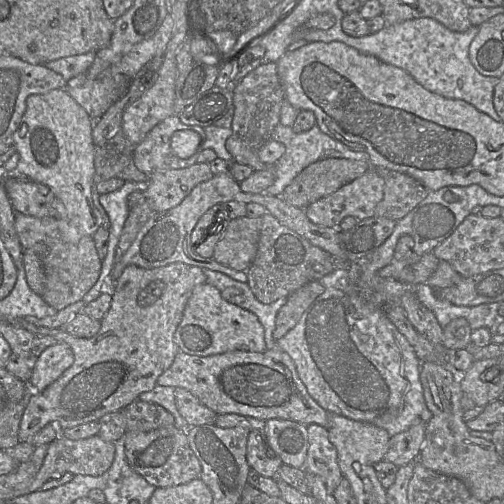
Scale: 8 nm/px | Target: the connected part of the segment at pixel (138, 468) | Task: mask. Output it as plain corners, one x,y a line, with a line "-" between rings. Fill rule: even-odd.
173,425
149,432
126,431
123,439
129,466
156,488
177,486
201,478
201,464
189,445
186,430

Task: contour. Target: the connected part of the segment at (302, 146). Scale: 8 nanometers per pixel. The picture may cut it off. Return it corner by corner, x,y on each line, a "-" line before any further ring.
284,99
280,112
280,123
277,124
273,130
271,139
284,144
285,153
273,165
275,170
275,180
265,192
269,195
280,196
284,189
304,168
319,160
327,158
345,158
369,162
369,155
367,153
355,151
340,141
331,138
327,134
323,133
317,125
302,133
294,132
291,126
293,125
300,111
301,110
295,108
286,99

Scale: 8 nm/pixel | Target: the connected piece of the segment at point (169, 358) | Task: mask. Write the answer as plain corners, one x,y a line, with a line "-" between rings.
175,262
166,266
145,269
128,265
115,281
106,286
106,292
112,295
111,306
100,320
101,328
92,338
79,338
64,328
37,326
32,322
19,321
19,325
39,336
51,336
70,346
74,354
73,364
42,392
32,392
27,398
26,407
19,427
19,440
31,442
32,437
46,425
58,422
63,429
88,422
99,421
107,413
123,410
138,400
143,392
151,391
157,385
159,376
168,370
180,351
174,340
184,308
192,290
206,282
202,268

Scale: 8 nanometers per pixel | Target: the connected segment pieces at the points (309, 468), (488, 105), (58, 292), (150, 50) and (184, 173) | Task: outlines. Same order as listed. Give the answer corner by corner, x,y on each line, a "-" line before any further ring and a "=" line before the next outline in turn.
310,424
307,433
309,445
303,470
321,477
328,492
333,495
344,477
338,464
337,450
330,442
325,427
=
424,17
387,25
379,32
362,37
353,37
343,30
342,33
347,37
346,45
405,70
427,90
445,98
464,100
475,106
479,111
489,115
495,121
503,122
493,104
494,89
499,82
499,78
480,74
469,58
469,47
478,30
479,26
472,25
465,32
455,32
433,18
=
22,213
15,216
15,230
22,248
34,252
44,266
46,287
42,296
56,310
80,301
98,281
102,269
102,259
93,238
84,236
77,243
66,241
64,231
67,225
61,218
34,217
=
168,14
156,34
150,39
136,44
130,52
124,55
120,62
103,71
96,79
88,79
85,73
68,80
66,91
86,110
92,120
99,120
125,94
132,79
138,72
155,56
165,54
172,32
173,18
=
195,163
182,169
149,174
144,196
155,212
166,212
177,205
198,184
214,177
208,163

